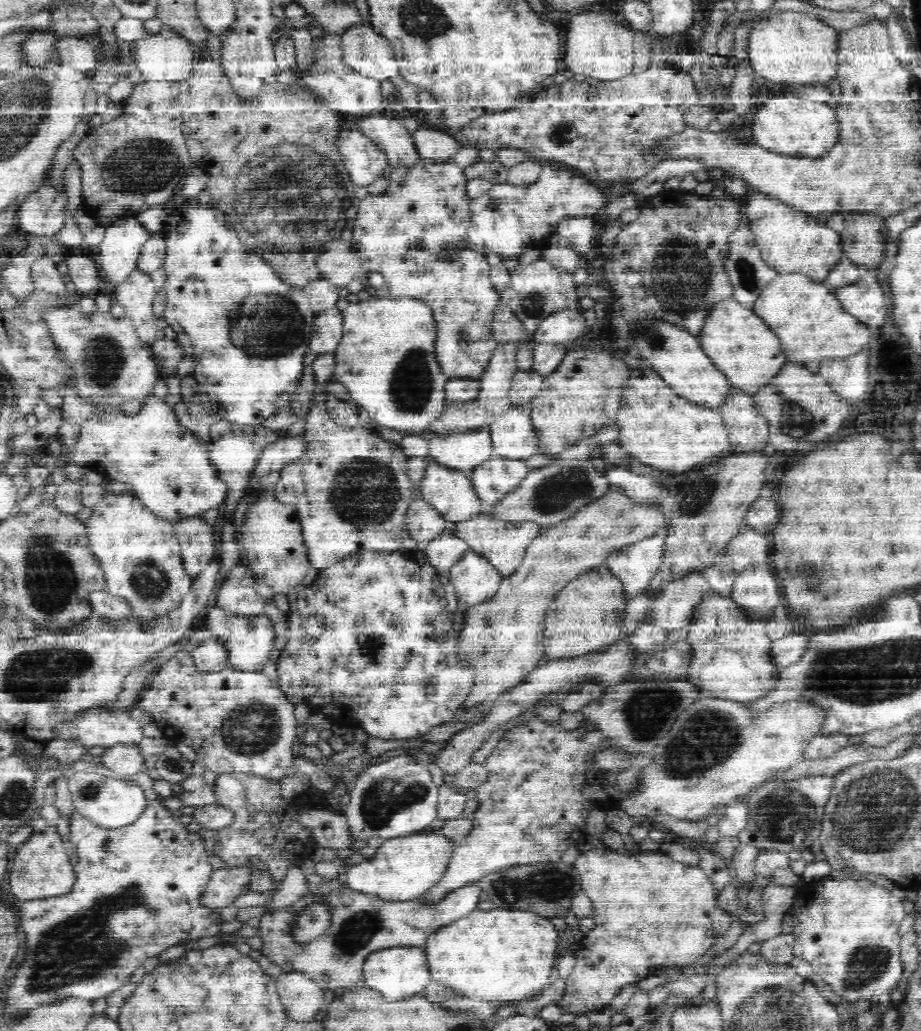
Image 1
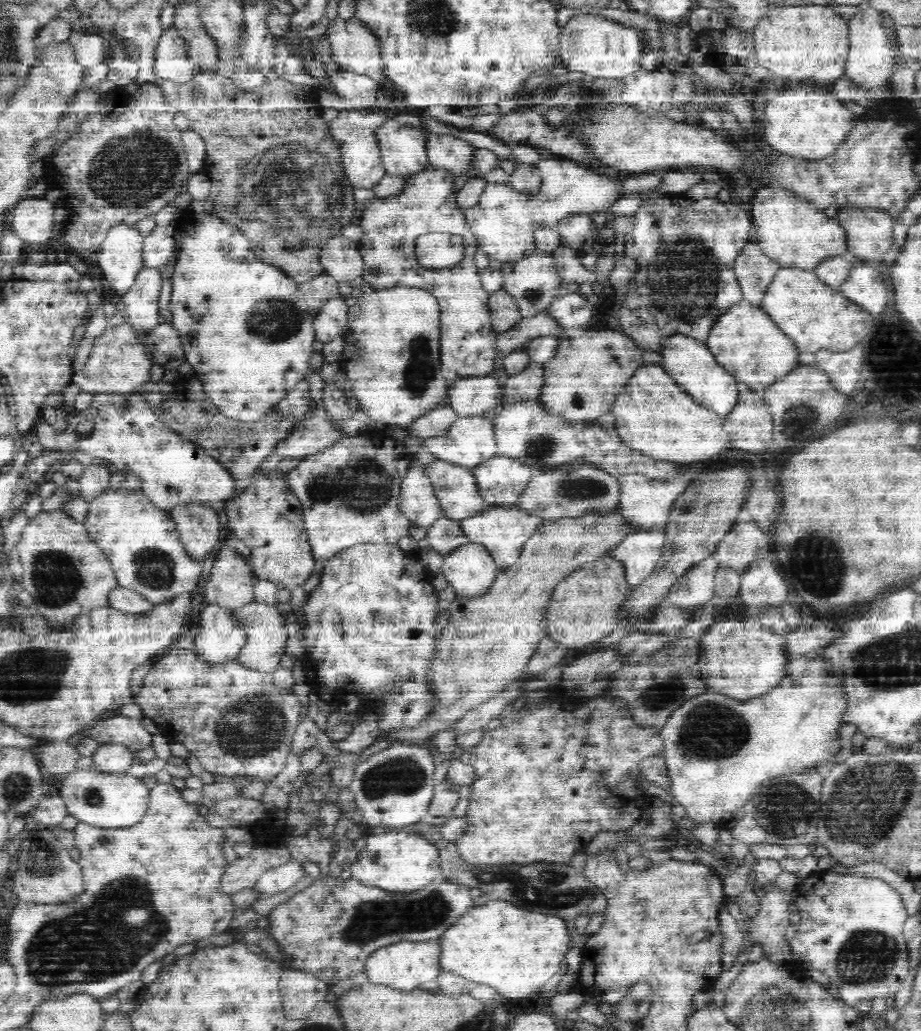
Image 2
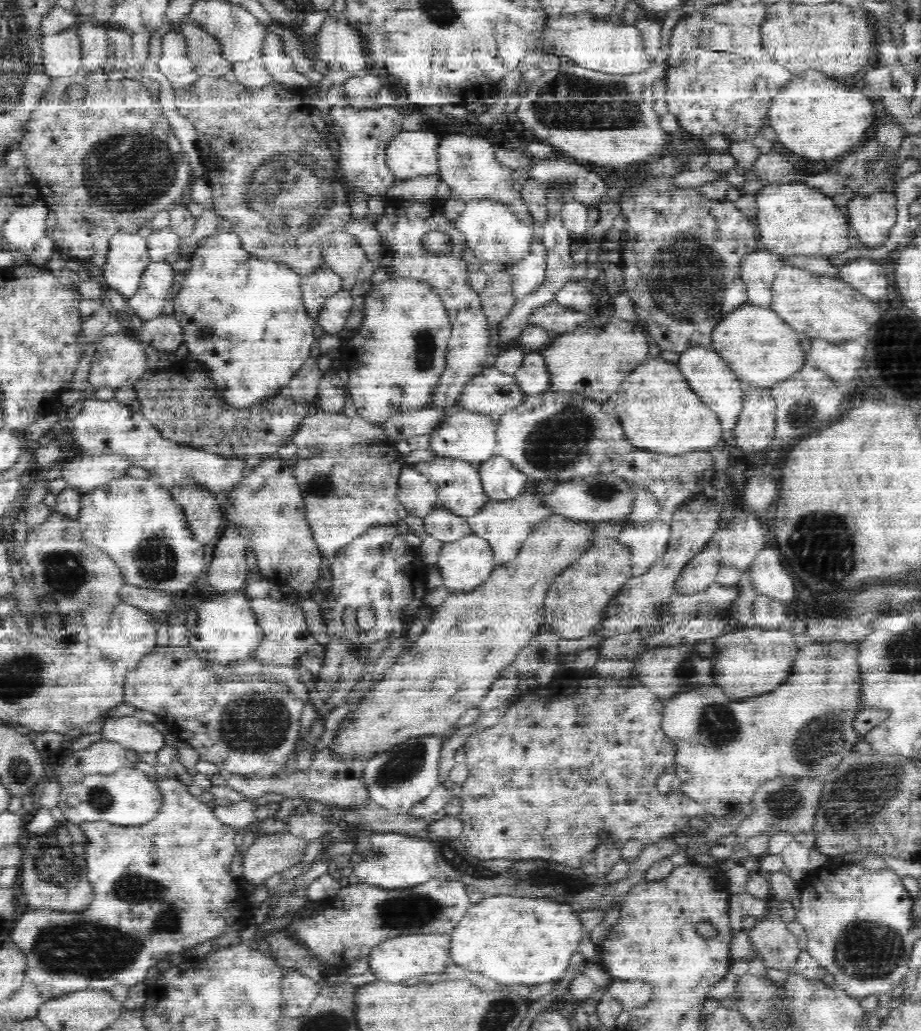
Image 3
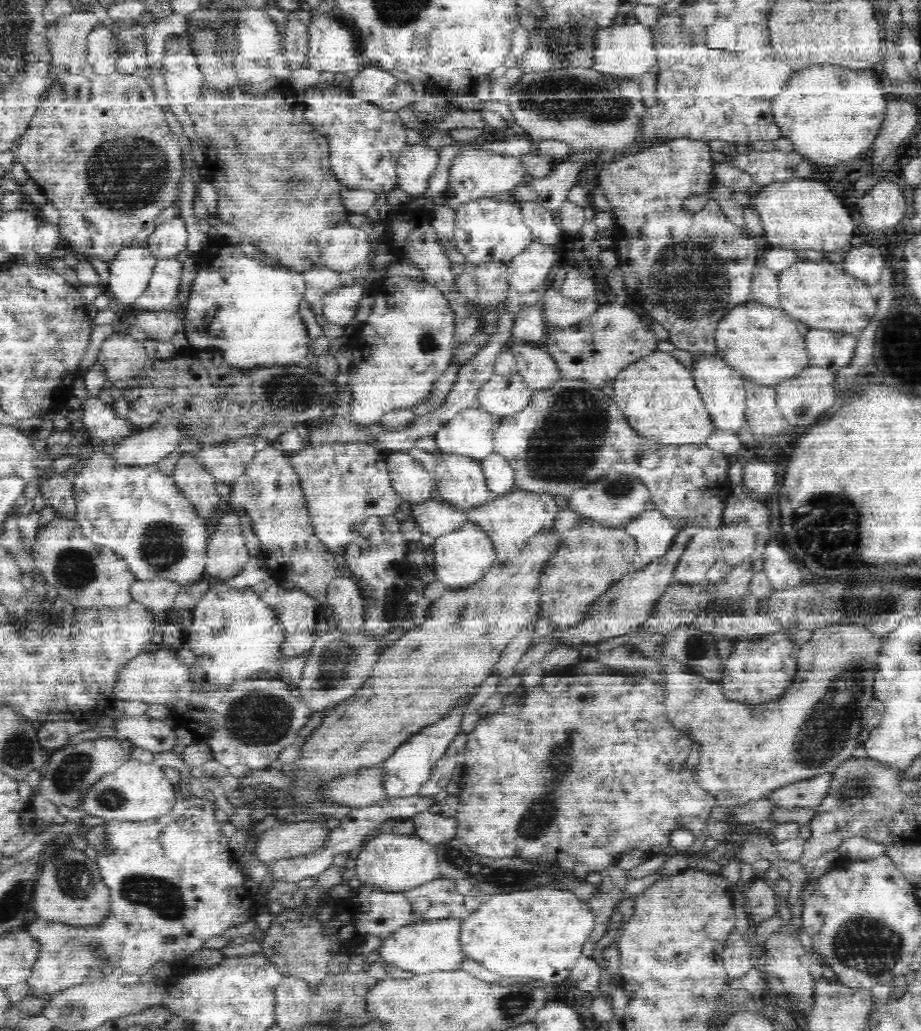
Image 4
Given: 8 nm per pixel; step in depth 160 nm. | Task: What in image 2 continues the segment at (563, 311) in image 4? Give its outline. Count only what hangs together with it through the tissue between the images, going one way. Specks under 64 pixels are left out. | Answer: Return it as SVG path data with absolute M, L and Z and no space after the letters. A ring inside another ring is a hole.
M548 308L532 314L532 316L520 316L515 326L507 332L500 333L497 338L497 350L499 351L497 360L510 350L524 349L527 342L539 336L552 335L557 338L565 336L565 330L560 320L549 313Z

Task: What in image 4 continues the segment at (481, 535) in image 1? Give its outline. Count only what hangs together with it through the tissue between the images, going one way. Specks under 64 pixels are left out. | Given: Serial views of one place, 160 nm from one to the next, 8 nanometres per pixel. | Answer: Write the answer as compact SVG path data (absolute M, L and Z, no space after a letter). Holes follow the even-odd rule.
M513 489L497 495L494 500L483 505L466 510L465 514L467 520L478 524L490 535L494 548L496 548L498 563L502 564L518 557L530 538L538 534L550 534L558 511L559 506L551 494Z

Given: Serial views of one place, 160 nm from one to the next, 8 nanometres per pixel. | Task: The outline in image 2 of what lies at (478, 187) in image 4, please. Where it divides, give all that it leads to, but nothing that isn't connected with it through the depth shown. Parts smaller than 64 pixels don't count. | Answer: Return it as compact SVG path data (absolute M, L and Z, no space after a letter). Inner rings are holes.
M429 133L427 136L427 151L429 156L429 164L444 169L455 179L464 177L468 179L466 184L470 184L472 180L485 180L487 176L477 170L475 166L475 154L479 148L455 136L446 136L443 134Z

